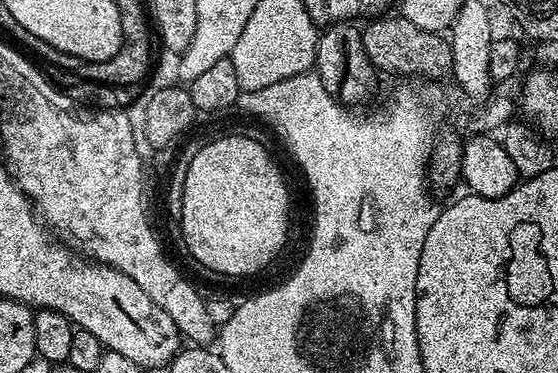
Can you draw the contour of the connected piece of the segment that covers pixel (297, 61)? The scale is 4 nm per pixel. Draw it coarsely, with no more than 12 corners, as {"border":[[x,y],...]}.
{"border":[[247,27],[231,63],[241,92],[308,73],[319,30]]}

